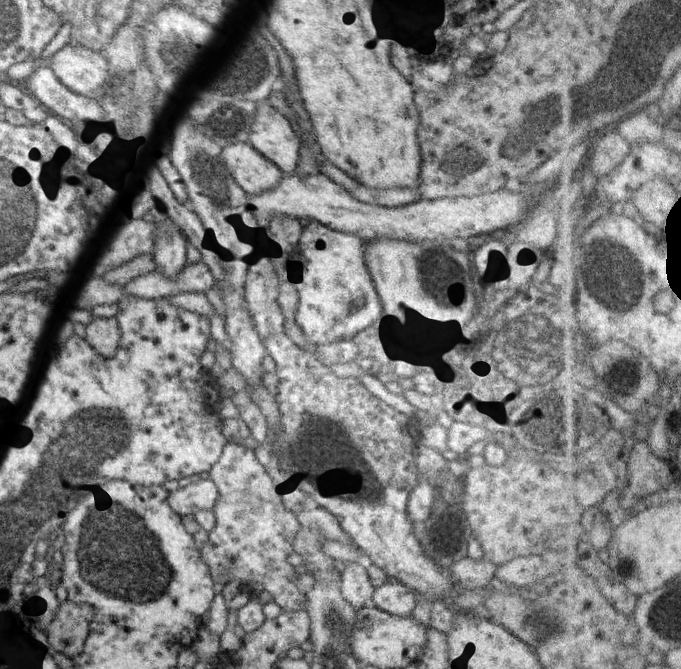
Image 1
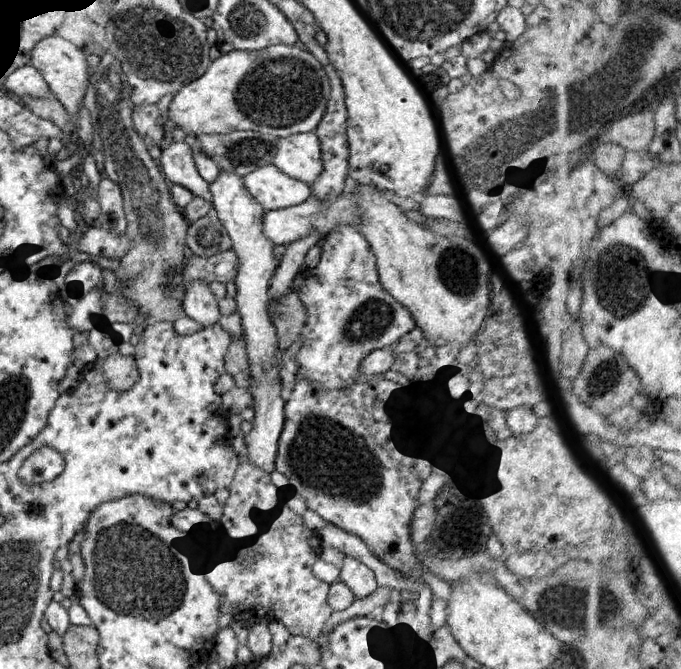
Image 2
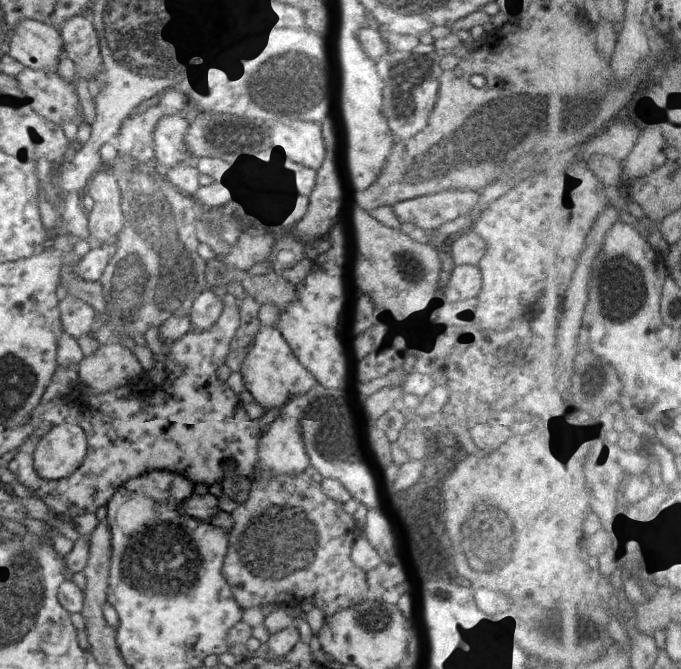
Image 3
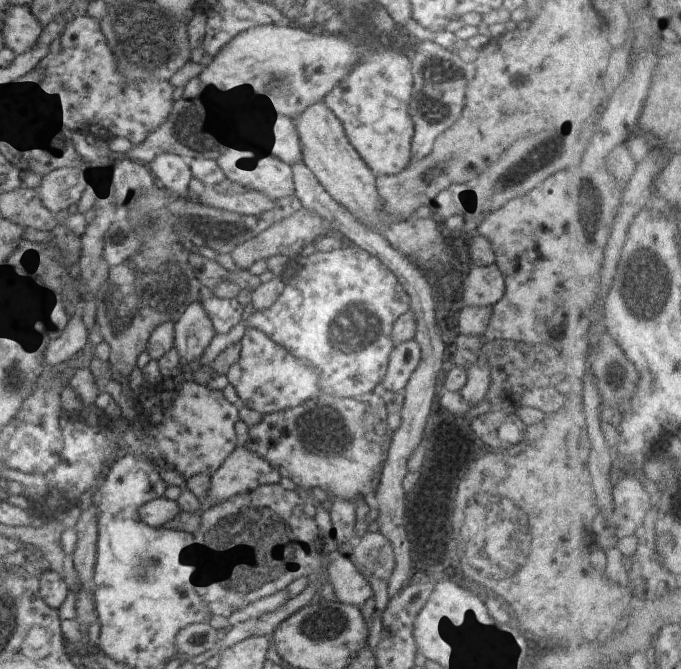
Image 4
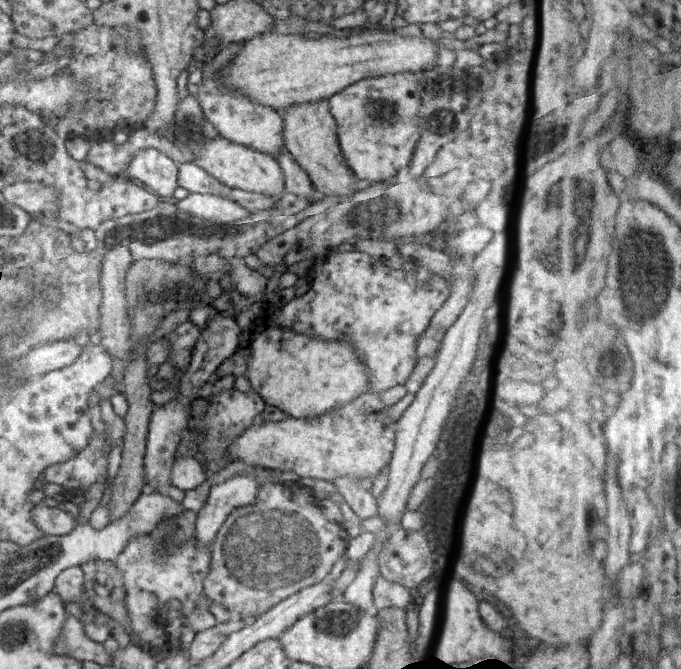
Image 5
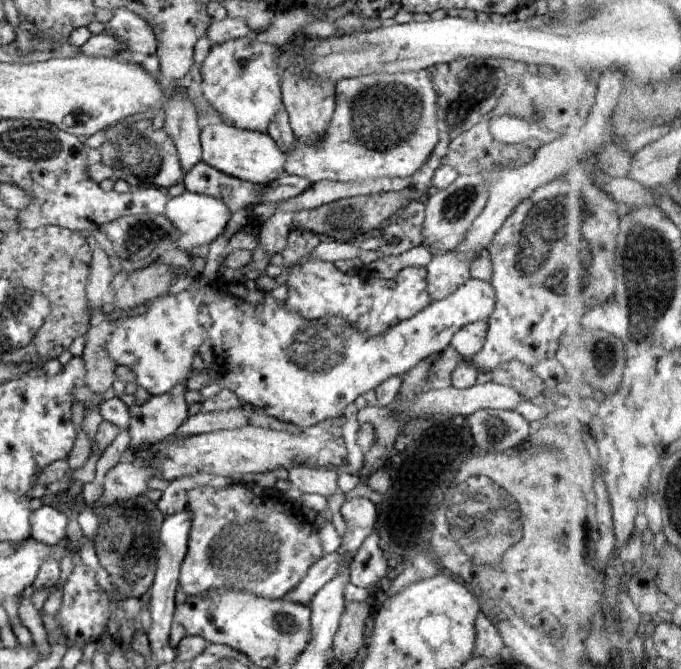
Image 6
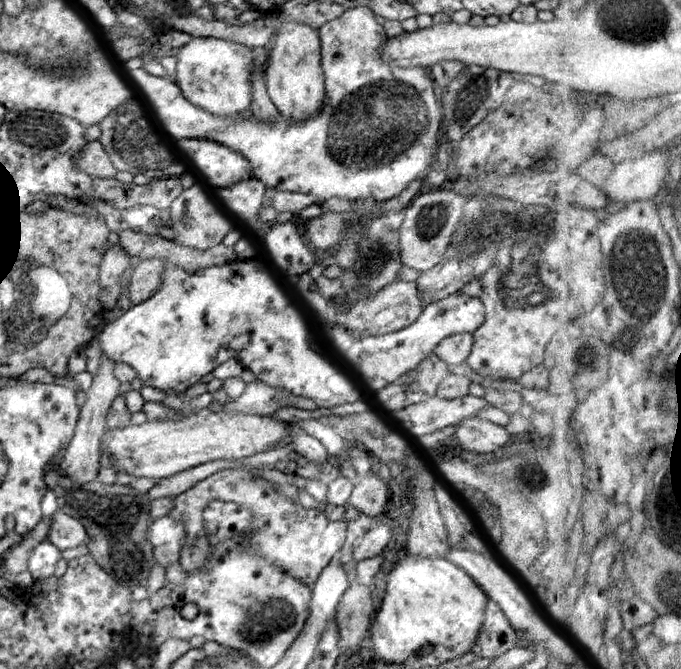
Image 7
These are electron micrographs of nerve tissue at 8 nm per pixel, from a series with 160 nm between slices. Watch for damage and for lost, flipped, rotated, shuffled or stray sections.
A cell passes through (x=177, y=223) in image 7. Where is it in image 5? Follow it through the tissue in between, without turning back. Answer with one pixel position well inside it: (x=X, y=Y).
(x=215, y=209)

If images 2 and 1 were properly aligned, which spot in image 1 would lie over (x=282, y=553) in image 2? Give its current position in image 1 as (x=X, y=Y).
(x=270, y=539)

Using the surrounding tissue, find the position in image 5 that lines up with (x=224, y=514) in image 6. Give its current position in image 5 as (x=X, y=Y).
(x=246, y=510)

